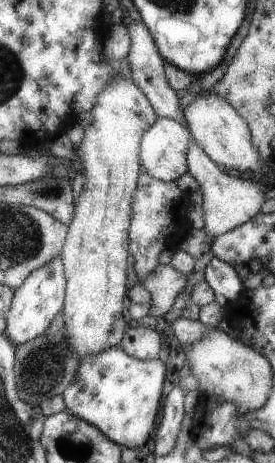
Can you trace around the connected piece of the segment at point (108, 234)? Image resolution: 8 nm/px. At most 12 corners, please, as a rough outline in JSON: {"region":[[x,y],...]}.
{"region":[[118,77],[74,148],[62,257],[81,363],[120,347],[140,148],[158,121]]}

